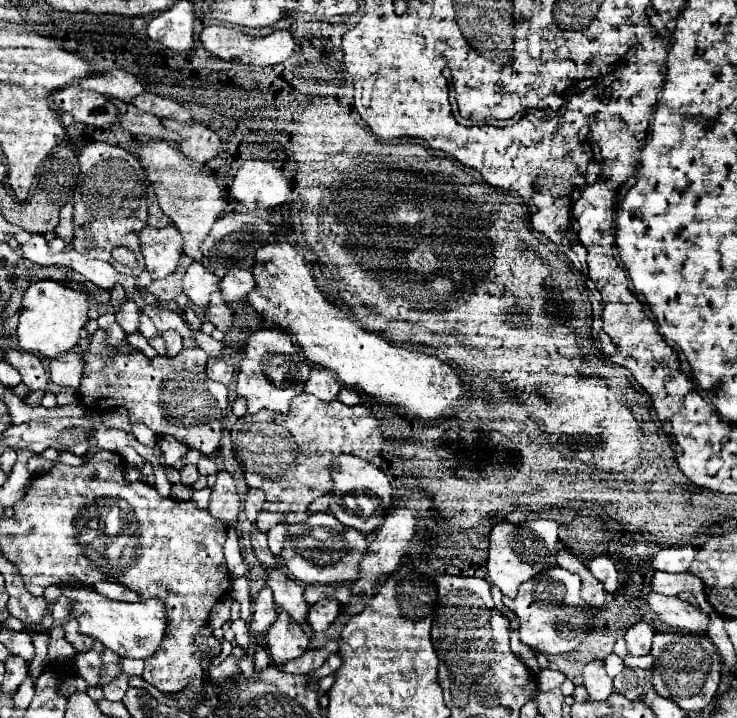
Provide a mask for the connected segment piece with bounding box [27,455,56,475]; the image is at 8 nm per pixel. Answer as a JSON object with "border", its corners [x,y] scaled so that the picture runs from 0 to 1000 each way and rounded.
{"border":[[[47,634],[45,639],[39,639],[39,645],[37,645],[37,653],[39,653],[39,659],[42,662],[53,662],[53,659],[61,659],[61,656],[66,656],[72,648],[76,645],[66,645],[66,642],[61,642],[61,639],[56,639],[53,634]]]}

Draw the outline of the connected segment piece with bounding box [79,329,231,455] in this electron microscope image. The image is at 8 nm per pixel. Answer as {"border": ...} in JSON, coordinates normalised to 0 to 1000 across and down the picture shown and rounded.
{"border":[[[140,458],[126,464],[121,492],[113,492],[115,519],[107,539],[110,561],[123,572],[170,567],[178,589],[194,589],[213,606],[232,606],[232,584],[243,584],[243,609],[262,625],[286,634],[297,623],[303,592],[281,589],[281,584],[300,584],[300,575],[313,575],[313,564],[308,539],[278,528],[273,519],[284,500],[281,492],[270,483],[248,483],[235,500],[199,500],[191,489],[175,486],[172,472],[151,481]]]}

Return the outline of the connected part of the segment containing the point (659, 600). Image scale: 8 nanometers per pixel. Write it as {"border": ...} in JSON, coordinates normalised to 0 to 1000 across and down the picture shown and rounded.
{"border":[[[881,826],[881,845],[883,851],[902,868],[935,882],[959,882],[962,873],[962,857],[921,834],[921,831],[902,831],[897,826]]]}

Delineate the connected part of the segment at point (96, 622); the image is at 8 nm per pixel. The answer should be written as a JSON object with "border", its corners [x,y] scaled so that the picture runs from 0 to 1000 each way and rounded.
{"border":[[[113,815],[88,818],[85,826],[102,840],[99,857],[107,865],[107,882],[134,890],[151,907],[178,918],[202,918],[218,901],[224,890],[224,873],[227,873],[227,851],[218,834],[208,831],[208,834],[186,837],[186,840],[151,837]]]}

